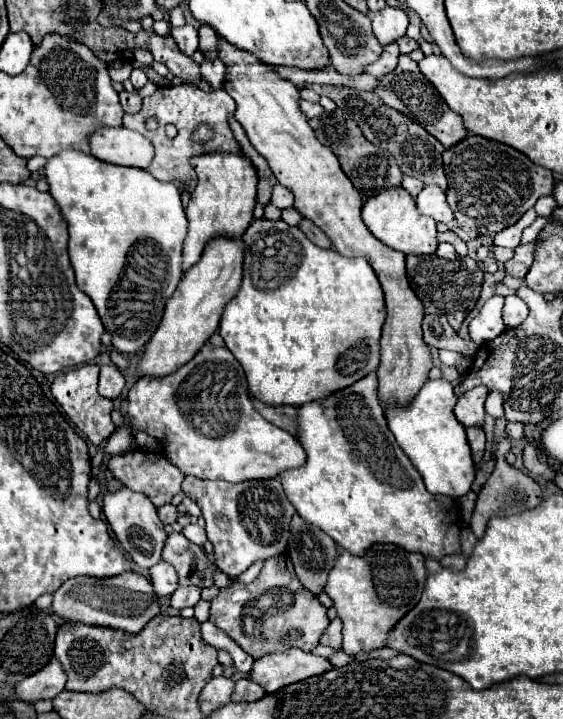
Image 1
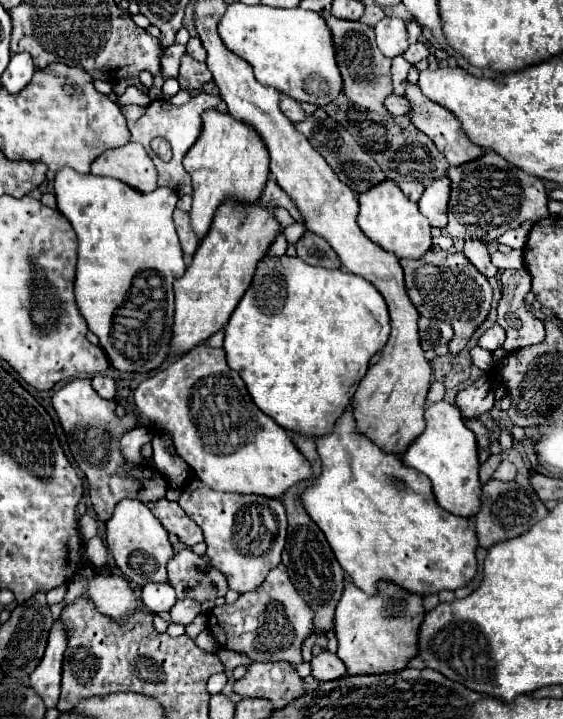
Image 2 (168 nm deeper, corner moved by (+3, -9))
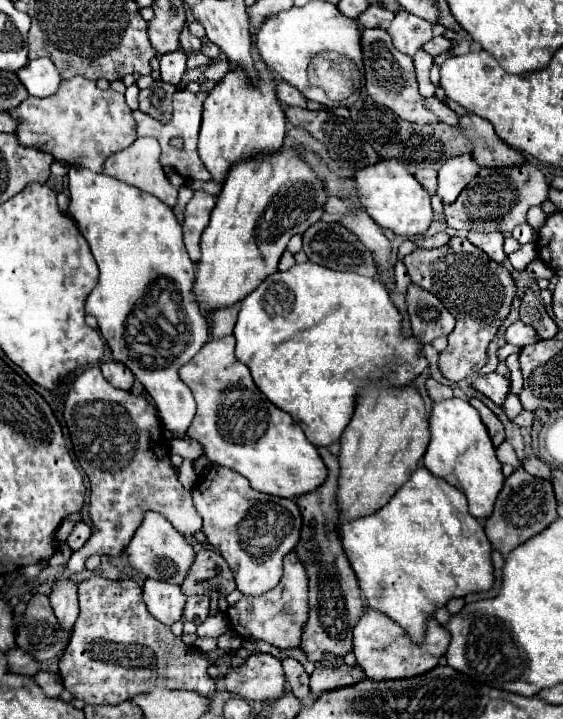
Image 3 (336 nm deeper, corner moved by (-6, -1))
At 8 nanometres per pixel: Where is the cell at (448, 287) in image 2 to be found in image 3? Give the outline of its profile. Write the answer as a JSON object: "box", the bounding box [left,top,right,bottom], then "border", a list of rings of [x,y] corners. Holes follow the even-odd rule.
{"box":[404,238,516,382],"border":[[[450,238],[450,244],[434,250],[416,248],[404,256],[404,266],[414,284],[432,292],[448,312],[456,318],[456,328],[448,334],[448,346],[438,356],[438,368],[444,378],[460,382],[478,372],[486,362],[488,344],[496,338],[498,328],[506,320],[512,300],[516,298],[516,284],[504,264],[494,262],[480,248],[466,238]]]}

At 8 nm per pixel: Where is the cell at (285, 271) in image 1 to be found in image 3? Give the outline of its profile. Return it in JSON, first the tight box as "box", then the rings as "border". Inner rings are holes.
{"box":[234,262,428,446],"border":[[[304,262],[304,264],[296,264],[294,268],[290,268],[288,272],[276,272],[272,276],[268,276],[252,294],[248,294],[242,300],[242,308],[238,314],[238,322],[234,326],[234,336],[236,336],[236,358],[240,362],[244,362],[250,372],[252,378],[258,386],[258,390],[272,402],[276,404],[280,410],[288,412],[296,424],[302,426],[306,438],[314,444],[314,446],[330,446],[334,442],[340,440],[344,428],[348,426],[352,414],[354,414],[354,406],[360,394],[360,388],[364,386],[366,380],[384,380],[388,376],[388,380],[392,380],[390,384],[400,388],[400,386],[408,386],[414,382],[416,376],[420,376],[425,368],[428,366],[428,361],[422,356],[422,344],[418,342],[418,338],[410,338],[404,336],[402,332],[402,314],[400,310],[392,304],[386,286],[376,280],[376,278],[368,278],[368,276],[360,276],[354,272],[336,272],[336,270],[328,270],[324,266],[318,266],[314,262]]]}

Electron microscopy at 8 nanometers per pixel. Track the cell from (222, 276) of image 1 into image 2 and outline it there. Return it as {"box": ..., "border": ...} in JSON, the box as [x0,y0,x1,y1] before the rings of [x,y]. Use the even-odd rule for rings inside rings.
{"box":[169,202,279,354],"border":[[[227,202],[217,210],[209,236],[201,240],[189,268],[175,282],[175,316],[169,344],[173,354],[187,354],[193,346],[199,346],[227,324],[251,284],[259,258],[269,250],[269,244],[279,230],[273,210],[261,208],[259,202],[247,204],[245,208],[243,204]]]}

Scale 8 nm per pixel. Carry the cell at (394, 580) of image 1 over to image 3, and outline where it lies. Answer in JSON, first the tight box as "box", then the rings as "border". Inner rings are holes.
{"box":[354,608,450,680],"border":[[[370,608],[364,610],[362,618],[358,620],[358,624],[354,628],[354,654],[356,654],[358,666],[366,672],[366,676],[370,680],[410,678],[410,676],[418,676],[420,672],[426,672],[430,668],[436,668],[438,660],[446,654],[448,642],[450,642],[450,634],[434,618],[428,620],[426,640],[418,646],[388,616],[384,616],[382,612],[370,610]]]}

